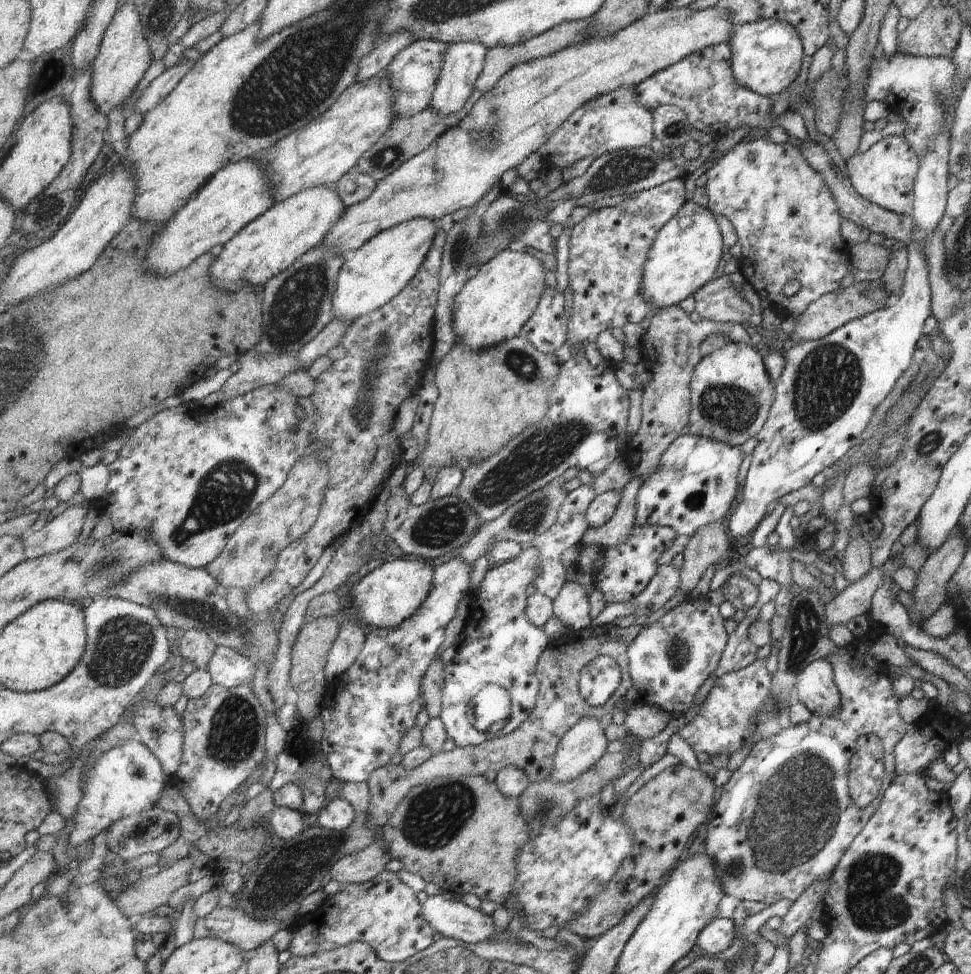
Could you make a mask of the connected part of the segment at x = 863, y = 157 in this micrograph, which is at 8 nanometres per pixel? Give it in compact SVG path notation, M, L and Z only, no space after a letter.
M903 134L883 137L863 152L853 153L844 163L848 181L859 196L895 214L911 214L918 158L909 148Z

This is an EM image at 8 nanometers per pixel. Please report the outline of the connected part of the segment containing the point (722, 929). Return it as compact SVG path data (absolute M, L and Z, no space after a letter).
M715 918L701 931L698 946L709 955L723 952L734 938L734 922L728 918Z

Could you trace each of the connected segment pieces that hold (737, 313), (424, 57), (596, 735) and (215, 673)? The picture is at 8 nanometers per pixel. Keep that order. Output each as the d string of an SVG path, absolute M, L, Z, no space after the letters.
M729 275L705 283L693 297L696 300L696 311L705 321L740 325L747 322L751 315L749 303L731 285Z
M421 39L403 49L385 69L392 80L392 97L397 119L409 118L432 106L432 98L450 43Z
M600 716L585 717L564 736L554 760L551 779L555 782L568 783L604 758L610 741L599 719Z
M217 646L208 666L215 685L234 689L249 685L255 678L256 664L249 657L229 647Z

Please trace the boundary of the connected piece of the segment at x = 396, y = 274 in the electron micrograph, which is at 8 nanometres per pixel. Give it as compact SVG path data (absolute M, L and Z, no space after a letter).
M413 219L385 232L380 232L344 261L337 290L334 296L336 317L355 317L384 307L409 286L424 266L429 251L433 248L440 224L431 219Z

